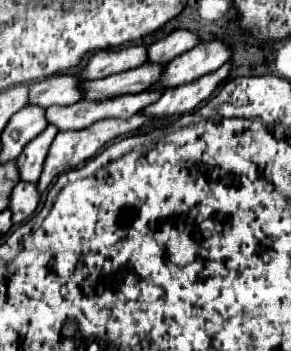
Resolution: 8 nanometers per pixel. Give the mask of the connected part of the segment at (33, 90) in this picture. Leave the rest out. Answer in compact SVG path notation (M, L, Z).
M51 76L51 78L45 78L41 82L33 82L29 84L29 104L35 104L35 106L41 106L41 108L49 108L49 106L71 106L75 102L81 100L81 92L77 92L77 84L81 80L77 80L75 76Z

